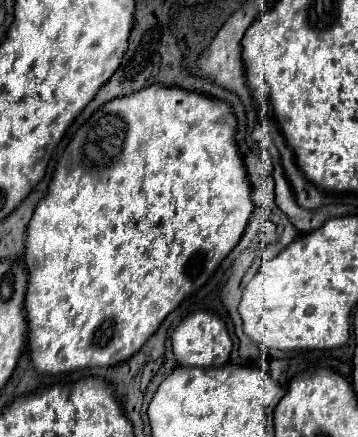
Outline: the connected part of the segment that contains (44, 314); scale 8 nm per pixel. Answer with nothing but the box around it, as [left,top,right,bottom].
[24,85,254,375]

